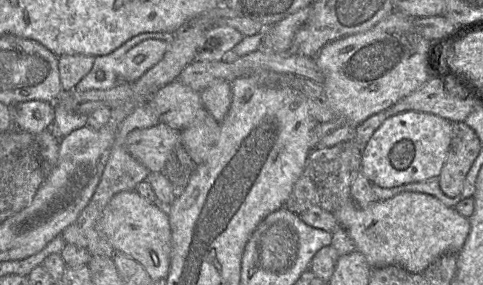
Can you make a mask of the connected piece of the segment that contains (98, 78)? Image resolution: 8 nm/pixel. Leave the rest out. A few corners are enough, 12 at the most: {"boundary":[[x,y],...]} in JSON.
{"boundary":[[141,33],[111,53],[95,56],[73,89],[106,90],[118,83],[117,66],[144,39],[170,41],[172,33]]}

